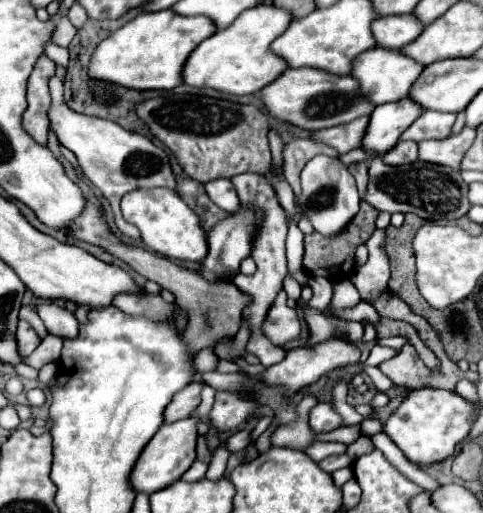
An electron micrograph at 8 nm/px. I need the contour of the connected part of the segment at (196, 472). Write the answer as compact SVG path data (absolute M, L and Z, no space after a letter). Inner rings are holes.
M195 460L195 462L191 464L191 468L183 474L183 480L185 480L185 482L197 482L197 480L205 478L205 472L207 472L207 464L201 462L201 460Z

